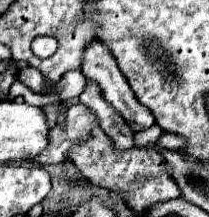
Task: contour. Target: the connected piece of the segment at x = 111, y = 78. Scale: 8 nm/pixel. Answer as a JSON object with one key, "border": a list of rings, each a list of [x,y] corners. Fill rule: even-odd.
{"border":[[[92,39],[86,45],[82,53],[82,73],[86,77],[94,77],[94,81],[102,85],[106,99],[114,105],[114,109],[118,109],[118,113],[122,113],[122,117],[126,117],[126,123],[130,123],[136,131],[154,125],[152,113],[138,103],[134,91],[126,83],[126,77],[118,69],[114,55],[102,41]]]}

